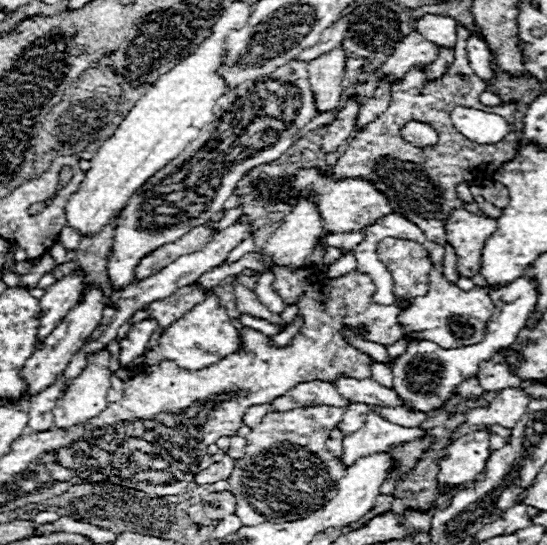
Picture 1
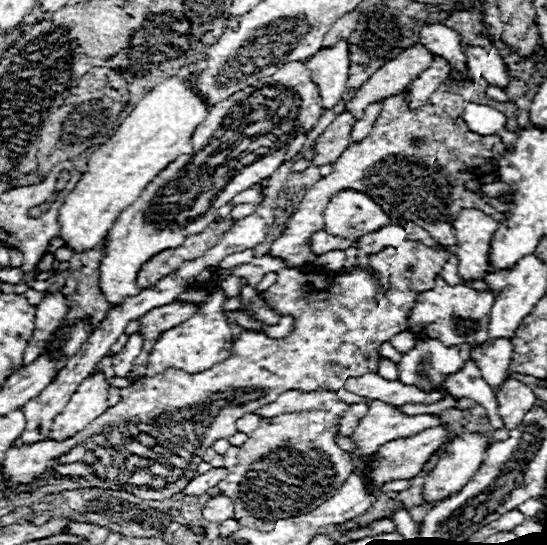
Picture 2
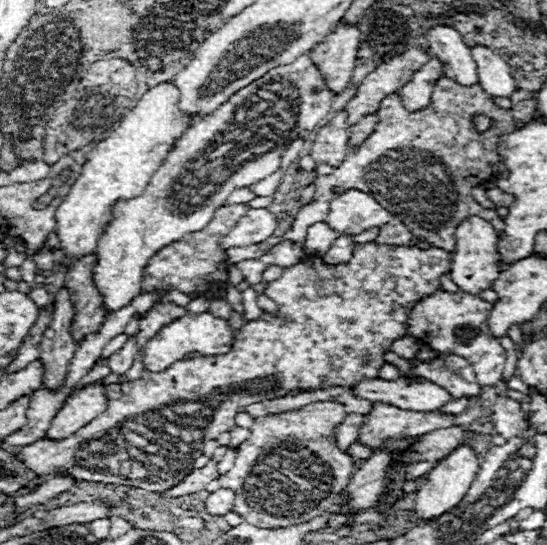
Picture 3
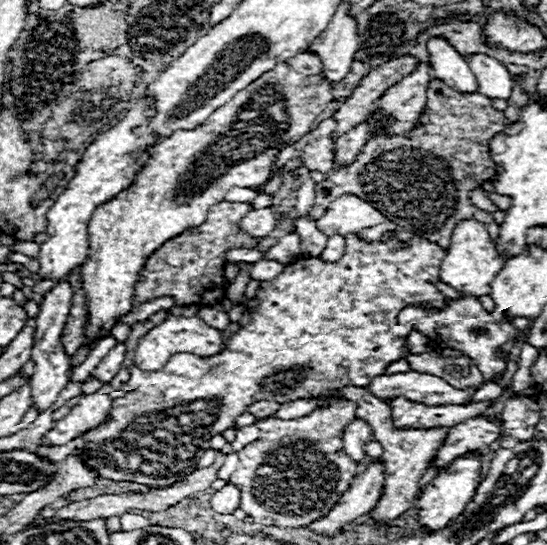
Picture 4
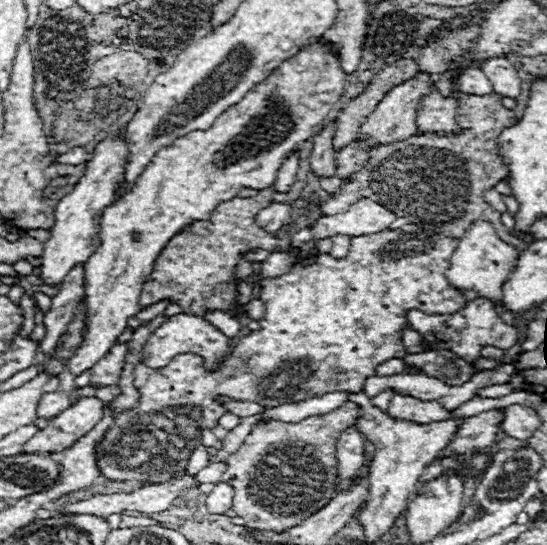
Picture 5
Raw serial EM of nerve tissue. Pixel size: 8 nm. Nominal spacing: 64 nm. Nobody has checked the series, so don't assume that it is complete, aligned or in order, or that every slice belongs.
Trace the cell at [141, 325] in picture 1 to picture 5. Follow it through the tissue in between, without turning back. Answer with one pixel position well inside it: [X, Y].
[107, 373]

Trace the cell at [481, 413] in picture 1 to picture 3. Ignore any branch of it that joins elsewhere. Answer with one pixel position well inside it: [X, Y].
[513, 407]

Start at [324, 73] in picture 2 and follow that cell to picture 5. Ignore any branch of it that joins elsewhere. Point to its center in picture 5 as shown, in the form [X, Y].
[346, 36]

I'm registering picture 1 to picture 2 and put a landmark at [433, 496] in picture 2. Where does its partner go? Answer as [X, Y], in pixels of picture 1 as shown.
[431, 501]

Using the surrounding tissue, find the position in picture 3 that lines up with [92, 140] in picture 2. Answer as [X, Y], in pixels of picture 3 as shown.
[94, 135]

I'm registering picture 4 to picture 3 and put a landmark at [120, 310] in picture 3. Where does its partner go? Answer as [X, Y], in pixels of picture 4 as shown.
[113, 311]

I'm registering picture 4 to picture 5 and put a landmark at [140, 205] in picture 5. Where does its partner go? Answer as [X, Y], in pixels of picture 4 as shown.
[133, 206]

